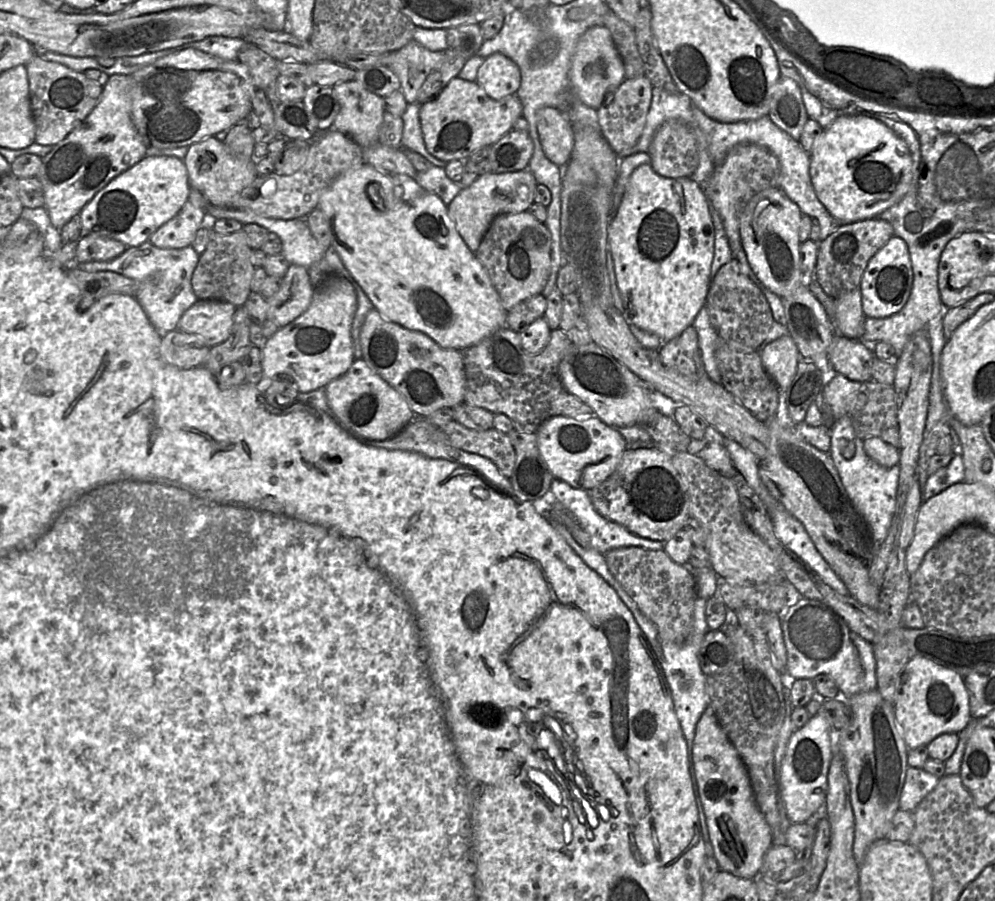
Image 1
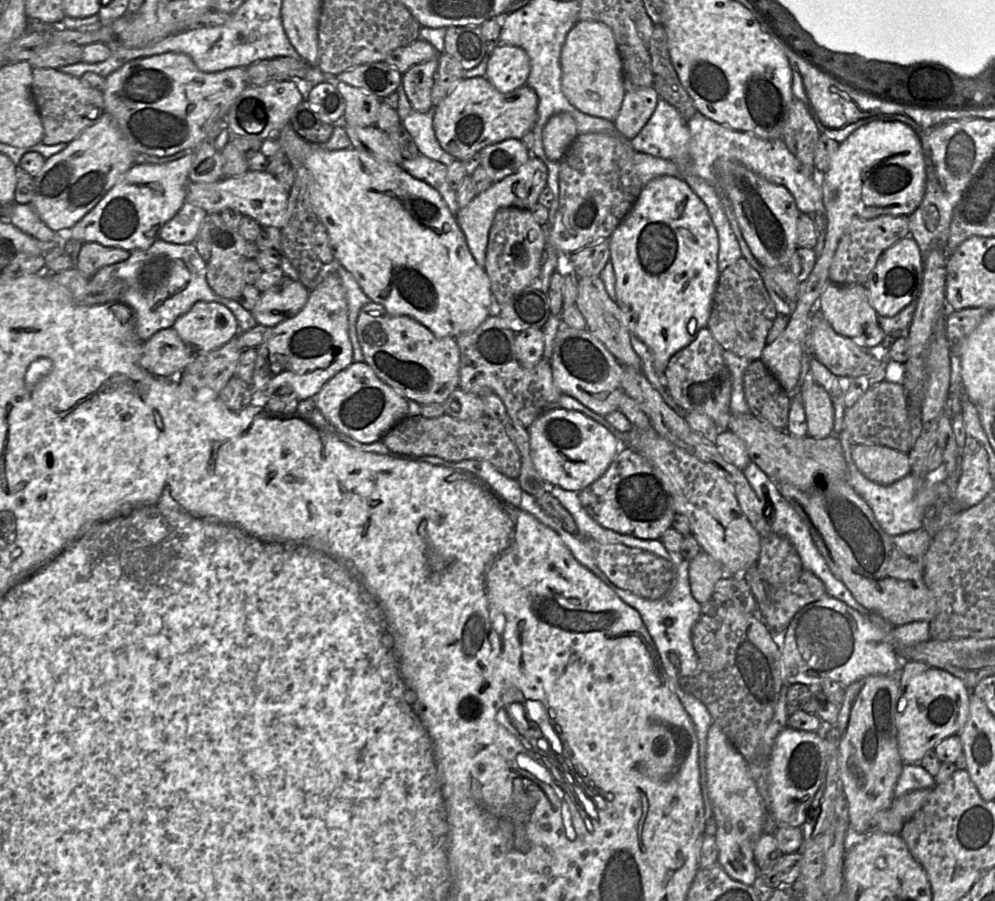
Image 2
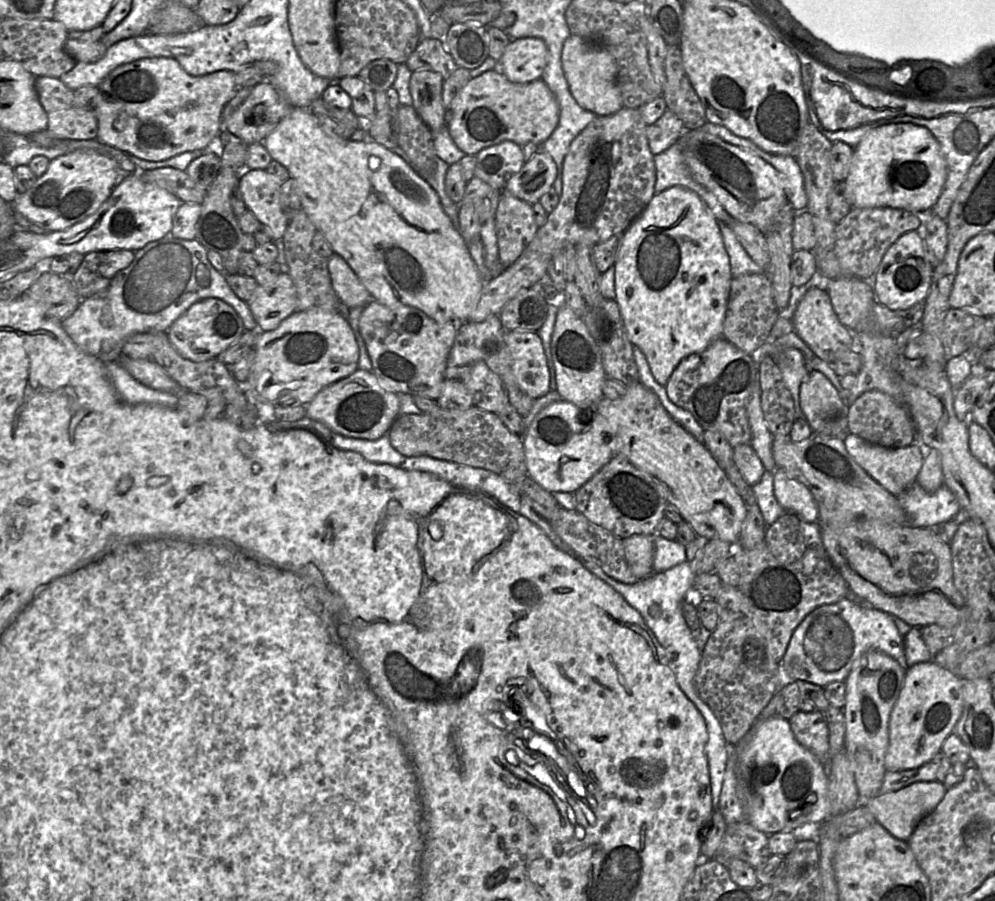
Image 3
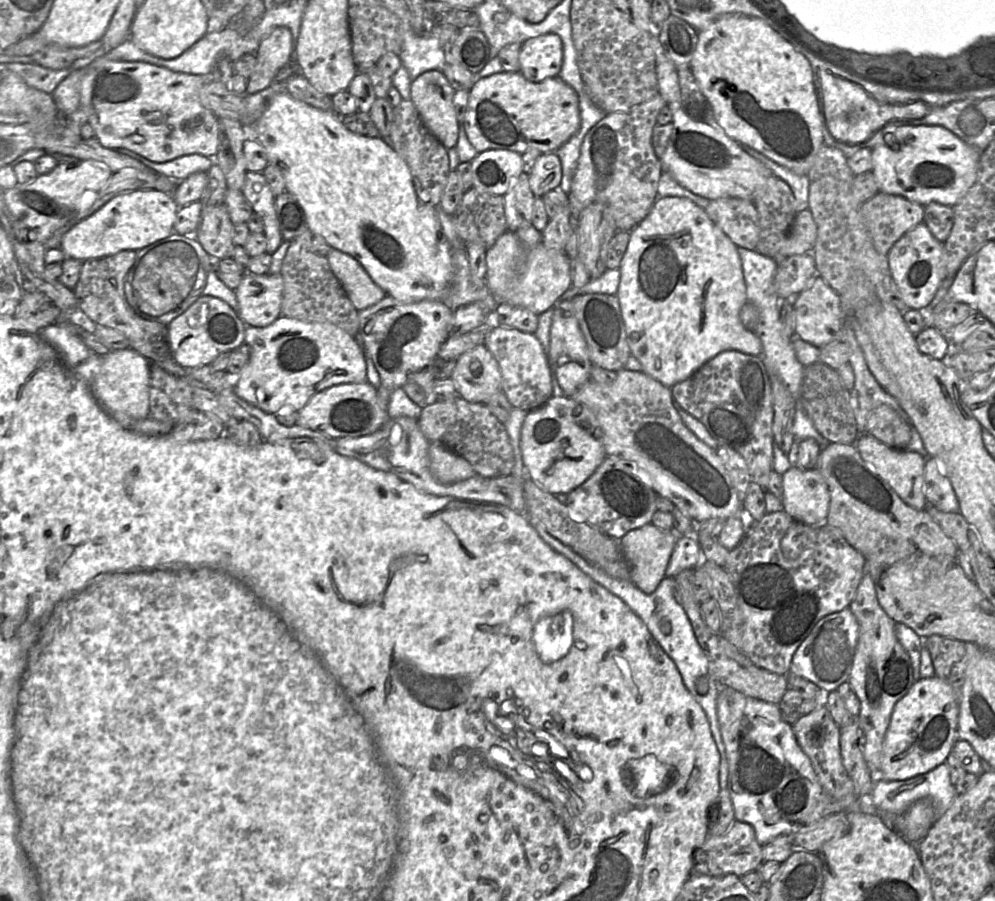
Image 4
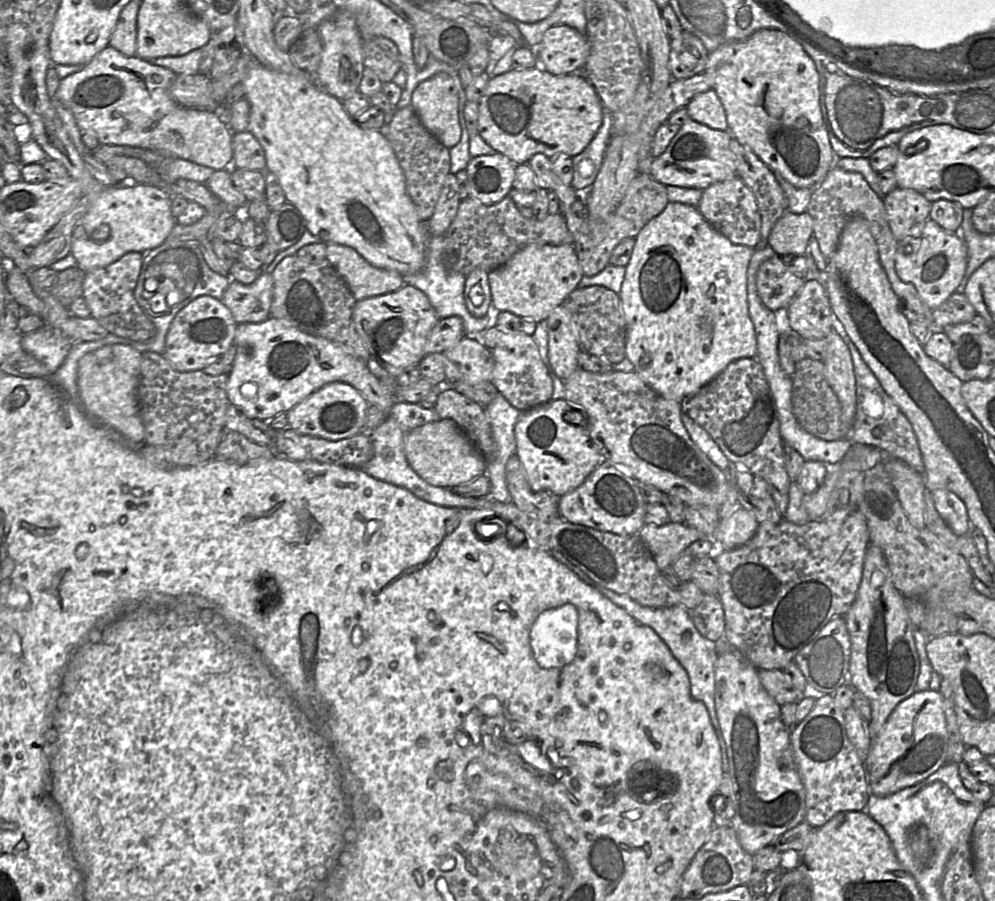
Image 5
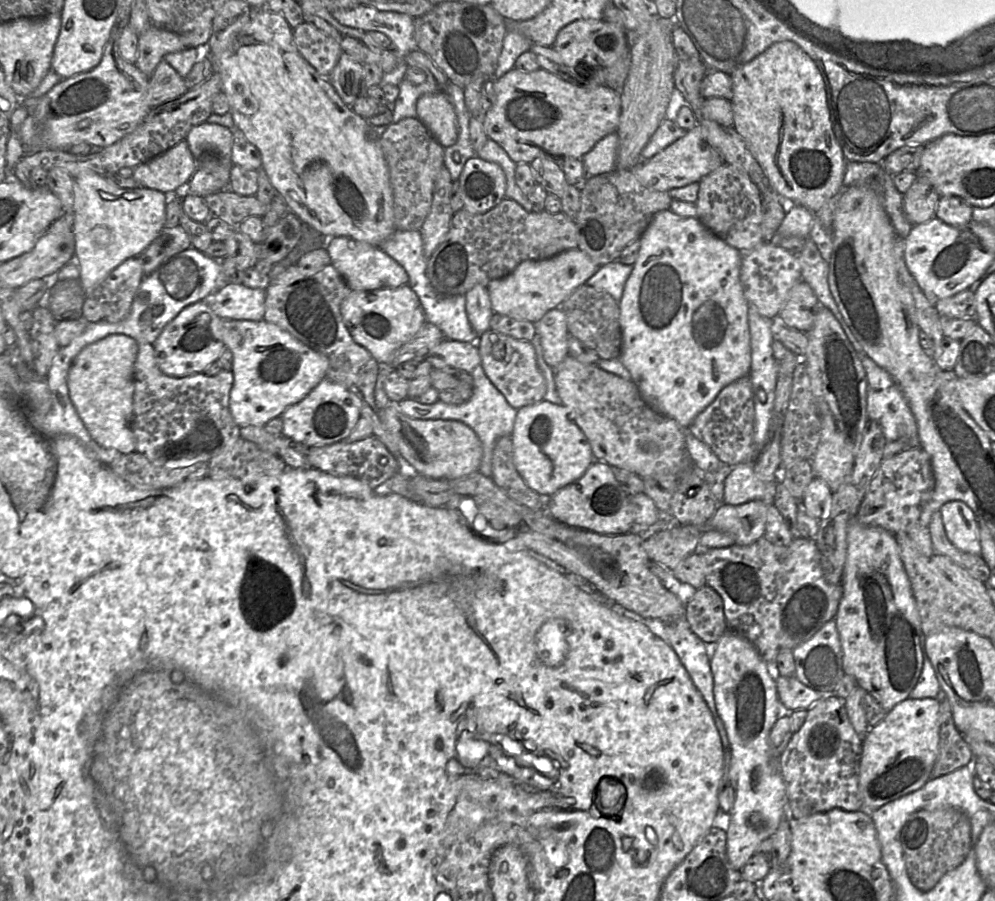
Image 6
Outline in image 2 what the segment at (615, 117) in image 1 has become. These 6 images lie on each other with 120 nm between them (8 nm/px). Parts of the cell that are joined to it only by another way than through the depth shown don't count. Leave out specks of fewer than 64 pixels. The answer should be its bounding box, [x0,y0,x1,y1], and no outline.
[614,86,659,138]

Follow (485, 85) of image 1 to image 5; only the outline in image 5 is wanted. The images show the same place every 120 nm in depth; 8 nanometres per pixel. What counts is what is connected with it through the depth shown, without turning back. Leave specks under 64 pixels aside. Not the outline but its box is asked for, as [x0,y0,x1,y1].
[535,25,589,75]

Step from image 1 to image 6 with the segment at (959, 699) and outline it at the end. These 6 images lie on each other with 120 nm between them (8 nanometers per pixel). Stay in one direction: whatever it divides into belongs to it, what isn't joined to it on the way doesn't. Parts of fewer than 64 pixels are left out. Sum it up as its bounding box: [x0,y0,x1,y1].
[859,698,939,811]

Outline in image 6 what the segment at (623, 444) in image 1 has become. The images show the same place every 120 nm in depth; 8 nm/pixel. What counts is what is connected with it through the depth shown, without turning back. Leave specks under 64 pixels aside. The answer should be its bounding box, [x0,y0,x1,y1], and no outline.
[512,400,596,497]

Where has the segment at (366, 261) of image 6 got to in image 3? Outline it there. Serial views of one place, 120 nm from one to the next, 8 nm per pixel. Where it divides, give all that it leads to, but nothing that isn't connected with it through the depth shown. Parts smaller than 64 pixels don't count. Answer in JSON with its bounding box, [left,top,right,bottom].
[328,253,372,309]

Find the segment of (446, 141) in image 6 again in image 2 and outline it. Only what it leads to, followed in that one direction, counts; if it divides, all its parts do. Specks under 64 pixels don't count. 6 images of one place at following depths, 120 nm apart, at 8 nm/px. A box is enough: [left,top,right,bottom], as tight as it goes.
[402,59,438,113]

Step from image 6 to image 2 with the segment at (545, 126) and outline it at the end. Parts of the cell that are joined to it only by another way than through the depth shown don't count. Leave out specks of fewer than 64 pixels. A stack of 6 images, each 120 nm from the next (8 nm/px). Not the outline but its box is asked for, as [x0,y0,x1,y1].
[433,76,538,160]

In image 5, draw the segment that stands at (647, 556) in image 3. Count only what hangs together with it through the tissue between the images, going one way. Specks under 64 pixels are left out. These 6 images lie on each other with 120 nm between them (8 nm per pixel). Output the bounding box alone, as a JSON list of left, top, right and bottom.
[638,523,702,571]

